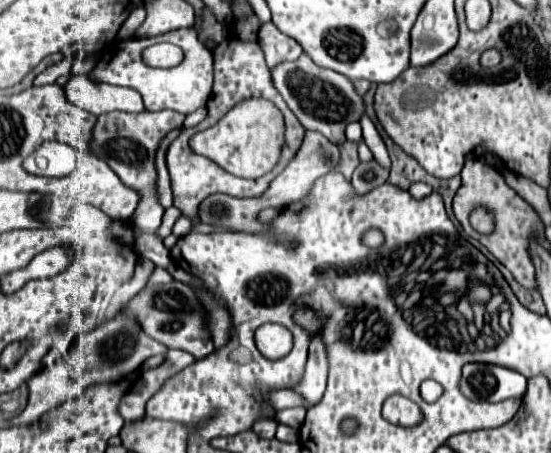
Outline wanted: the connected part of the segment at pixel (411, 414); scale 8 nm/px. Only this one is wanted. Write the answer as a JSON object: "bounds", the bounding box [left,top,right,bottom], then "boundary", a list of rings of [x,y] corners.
{"bounds":[383,396,421,426],"boundary":[[[391,396],[383,404],[383,416],[399,426],[417,426],[421,422],[421,408],[403,396]]]}

